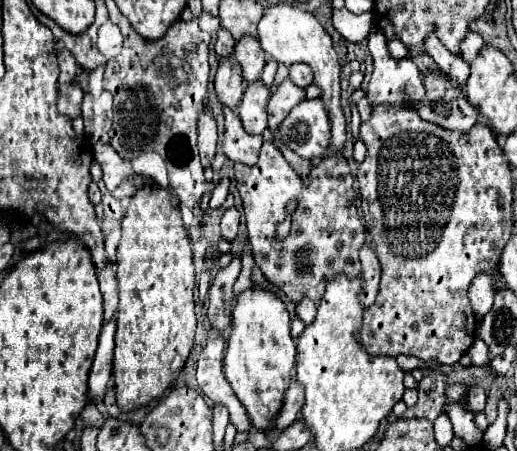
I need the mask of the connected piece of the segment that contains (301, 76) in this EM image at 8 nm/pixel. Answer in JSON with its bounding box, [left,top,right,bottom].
[290,63,314,87]

